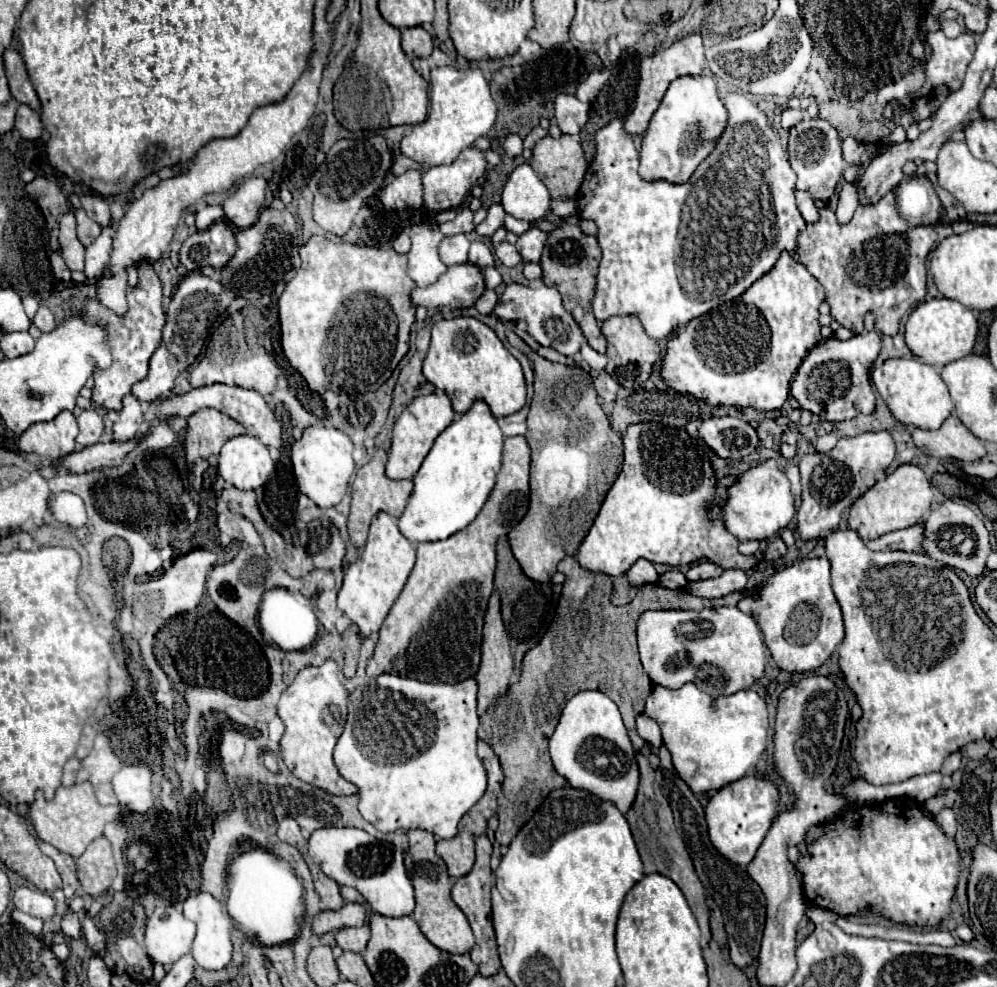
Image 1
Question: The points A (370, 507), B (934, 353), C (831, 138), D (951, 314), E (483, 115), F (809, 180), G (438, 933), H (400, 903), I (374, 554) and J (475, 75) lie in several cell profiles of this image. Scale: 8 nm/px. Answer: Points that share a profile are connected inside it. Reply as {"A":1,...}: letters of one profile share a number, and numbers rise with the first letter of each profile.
{"A":1,"B":2,"C":3,"D":2,"E":4,"F":3,"G":5,"H":6,"I":7,"J":4}

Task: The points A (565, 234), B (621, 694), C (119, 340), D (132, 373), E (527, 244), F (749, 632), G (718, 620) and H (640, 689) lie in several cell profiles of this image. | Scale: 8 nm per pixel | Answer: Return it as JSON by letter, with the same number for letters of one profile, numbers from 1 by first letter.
{"A":1,"B":2,"C":3,"D":3,"E":4,"F":5,"G":5,"H":2}

